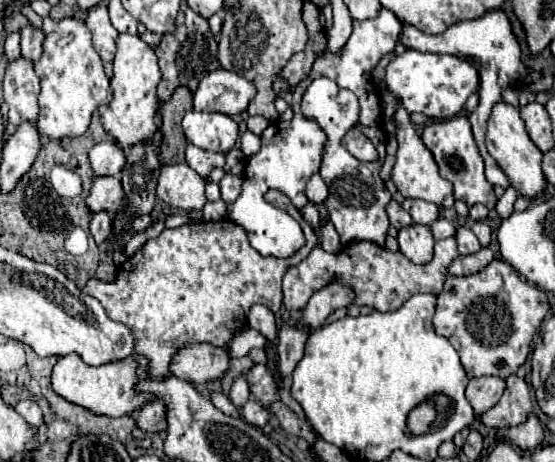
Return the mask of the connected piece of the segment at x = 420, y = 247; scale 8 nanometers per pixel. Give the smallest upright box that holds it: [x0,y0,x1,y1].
[398,224,434,264]

